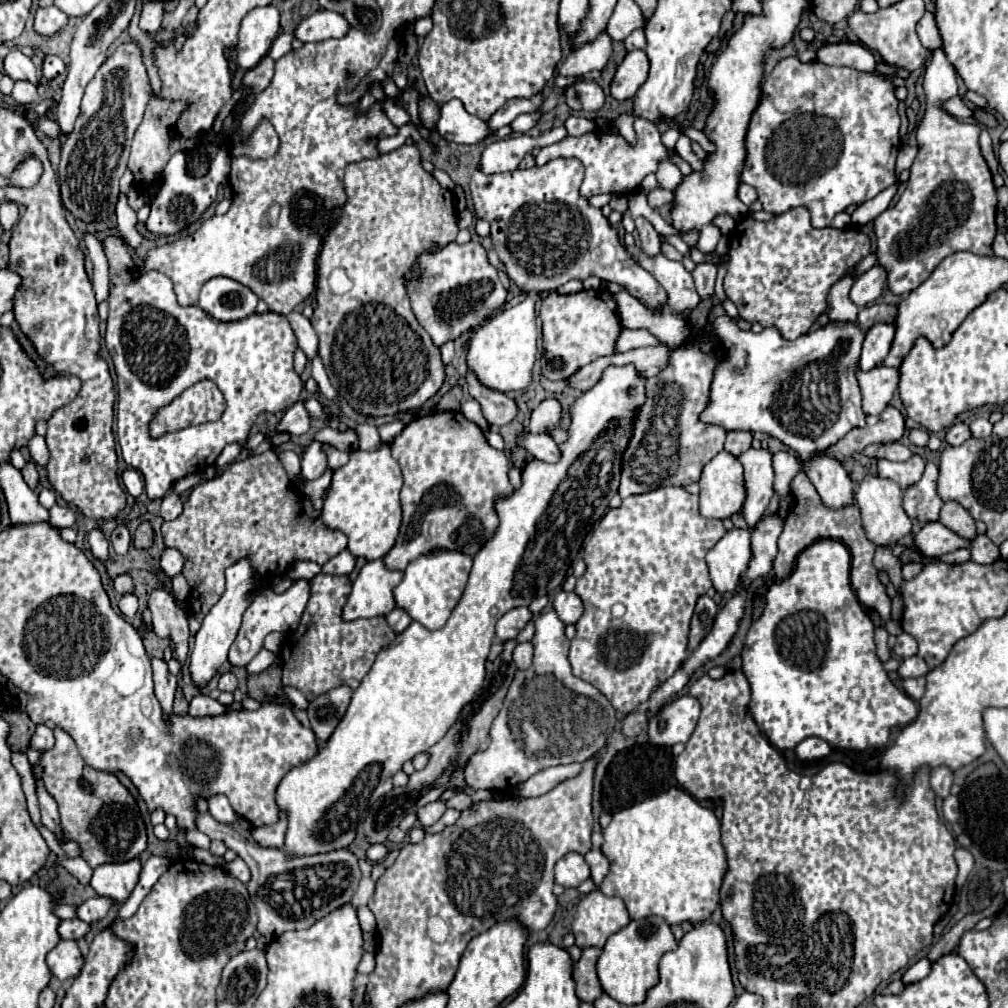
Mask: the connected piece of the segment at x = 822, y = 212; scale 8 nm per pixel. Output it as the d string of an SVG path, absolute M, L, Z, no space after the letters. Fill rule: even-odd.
M796 56L784 58L782 62L778 62L774 66L770 76L762 84L762 100L760 100L756 112L752 114L752 120L750 120L750 126L748 126L748 138L746 138L748 160L746 160L744 170L742 170L742 182L750 184L758 192L758 200L762 202L762 208L766 212L784 214L790 208L804 206L810 212L812 226L814 228L826 228L826 226L830 226L832 218L838 212L844 212L848 206L864 204L866 200L874 198L878 192L886 190L888 186L892 186L896 182L896 154L900 150L898 128L900 128L900 116L898 116L898 100L894 96L894 86L888 80L884 80L882 76L868 74L868 72L858 72L858 70L846 68L846 66L828 66L828 64L822 64L818 60L802 64Z

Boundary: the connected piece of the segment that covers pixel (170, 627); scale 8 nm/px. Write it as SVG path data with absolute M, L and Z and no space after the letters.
M158 588L150 594L148 598L148 608L152 612L152 626L154 626L154 632L170 632L168 638L172 640L174 644L174 652L176 652L176 658L178 662L186 662L186 654L188 654L188 616L186 616L186 610L182 610L174 596L164 590L164 588Z

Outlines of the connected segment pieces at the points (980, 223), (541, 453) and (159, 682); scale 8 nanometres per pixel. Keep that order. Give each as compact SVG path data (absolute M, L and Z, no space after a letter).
M940 48L934 50L932 62L924 72L924 94L926 94L926 110L924 110L924 118L916 128L918 154L910 166L910 180L900 200L896 202L896 206L884 210L874 220L878 264L886 268L886 284L896 296L906 296L912 290L916 290L934 272L934 268L954 252L966 250L980 256L990 256L992 242L996 236L996 220L994 220L996 218L996 186L992 184L990 168L978 146L980 128L976 124L964 124L956 120L952 114L948 114L942 108L942 104L948 98L958 94L958 76Z
M526 434L522 440L522 446L538 460L542 462L558 462L560 450L556 442L546 434Z
M154 658L152 670L154 670L154 694L160 700L162 716L166 716L166 722L168 722L170 716L172 716L172 702L174 702L178 682L176 682L176 676L172 676L168 672L168 666L166 666L164 660Z

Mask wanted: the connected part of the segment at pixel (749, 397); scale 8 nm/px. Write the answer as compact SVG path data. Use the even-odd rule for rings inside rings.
M714 306L712 326L720 336L726 354L722 364L718 364L714 370L710 400L700 416L704 424L720 426L726 432L766 432L768 436L778 438L796 450L802 460L810 460L814 452L830 448L830 444L836 444L852 428L864 424L866 414L862 412L856 368L866 332L858 328L858 322L828 322L810 334L804 334L796 340L786 340L776 328L764 328L760 334L744 332L726 316L722 306ZM804 366L812 366L816 370L816 388L808 388L812 378ZM794 372L800 372L800 390L796 394L800 406L798 418L788 416L786 410L782 414L770 410L770 404L776 400L782 382Z

